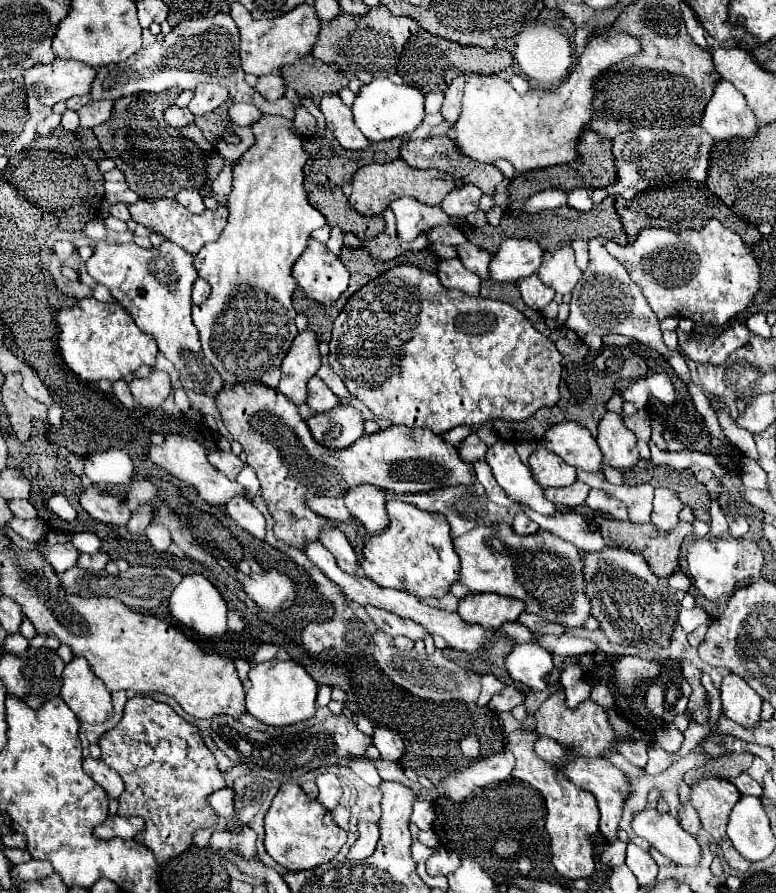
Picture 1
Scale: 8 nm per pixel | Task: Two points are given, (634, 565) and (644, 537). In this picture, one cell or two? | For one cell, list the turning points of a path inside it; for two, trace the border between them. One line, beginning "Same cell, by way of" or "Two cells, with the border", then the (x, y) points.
Two cells, with the border (606, 546), (620, 547), (643, 556), (643, 559), (651, 566), (652, 572), (658, 578), (664, 578), (668, 583), (670, 592), (673, 593)

